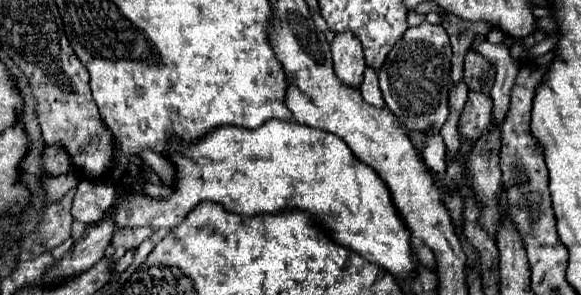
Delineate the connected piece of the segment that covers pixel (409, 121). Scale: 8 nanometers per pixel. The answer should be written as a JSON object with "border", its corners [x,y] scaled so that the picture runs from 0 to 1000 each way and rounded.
{"border":[[[737,71],[706,92],[692,132],[675,159],[668,180],[668,200],[651,241],[654,302],[664,342],[664,363],[695,417],[702,437],[733,444],[733,431],[747,424],[747,451],[733,464],[733,505],[726,512],[730,553],[754,593],[754,607],[778,647],[775,614],[768,607],[764,580],[764,532],[768,532],[768,492],[761,464],[754,458],[761,417],[771,397],[771,288],[775,288],[775,200],[778,200],[778,159],[771,112],[761,85],[740,85]]]}

